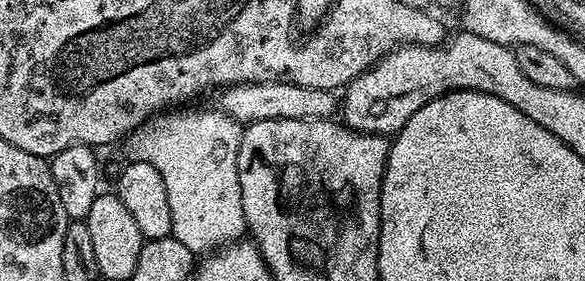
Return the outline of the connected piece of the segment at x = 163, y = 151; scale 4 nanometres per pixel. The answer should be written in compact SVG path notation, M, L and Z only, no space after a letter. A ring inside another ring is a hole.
M178 110L173 114L153 119L134 132L132 156L133 159L148 162L156 166L156 170L160 170L164 178L164 190L168 190L168 206L172 210L174 239L184 242L184 246L188 246L188 250L192 253L209 254L237 241L247 231L238 181L238 147L242 141L243 125L221 110L182 111L186 110Z

